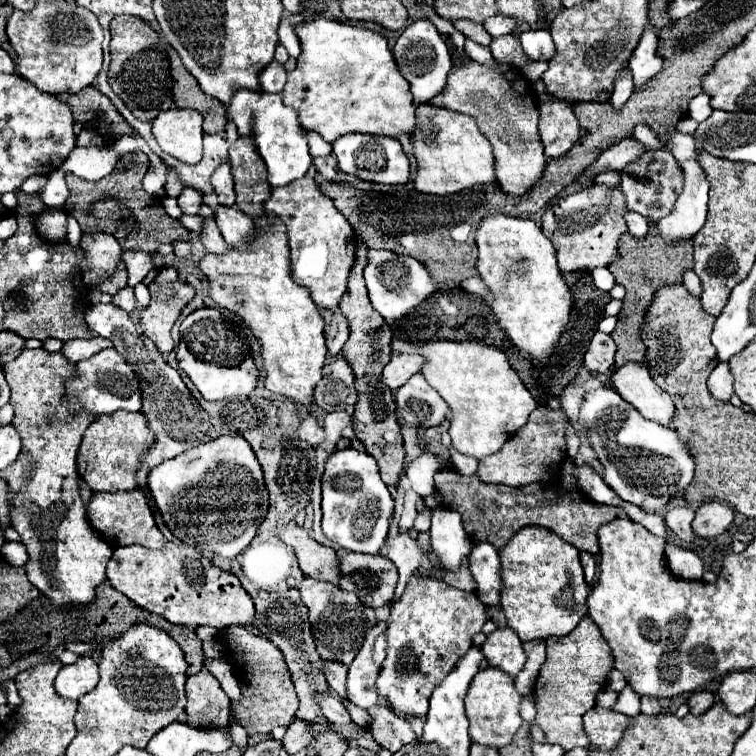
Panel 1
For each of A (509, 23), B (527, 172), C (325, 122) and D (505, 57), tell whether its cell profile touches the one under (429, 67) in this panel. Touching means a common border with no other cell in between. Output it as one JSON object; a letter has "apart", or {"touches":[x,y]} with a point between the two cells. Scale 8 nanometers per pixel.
{"A":"apart","B":{"touches":[444,87]},"C":{"touches":[403,76]},"D":"apart"}

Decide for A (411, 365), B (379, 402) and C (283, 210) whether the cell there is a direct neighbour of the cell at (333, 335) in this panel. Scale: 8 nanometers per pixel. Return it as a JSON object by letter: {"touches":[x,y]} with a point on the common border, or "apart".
{"A":"apart","B":{"touches":[348,326]},"C":{"touches":[329,310]}}

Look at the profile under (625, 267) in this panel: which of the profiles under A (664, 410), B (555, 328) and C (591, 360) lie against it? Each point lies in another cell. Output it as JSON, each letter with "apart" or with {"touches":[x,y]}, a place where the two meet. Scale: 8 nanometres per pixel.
{"A":{"touches":[630,360]},"B":"apart","C":{"touches":[615,349]}}

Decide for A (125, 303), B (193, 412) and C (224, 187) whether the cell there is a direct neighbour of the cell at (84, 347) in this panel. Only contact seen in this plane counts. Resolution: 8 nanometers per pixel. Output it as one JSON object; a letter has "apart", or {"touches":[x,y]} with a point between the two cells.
{"A":"apart","B":{"touches":[106,338]},"C":"apart"}

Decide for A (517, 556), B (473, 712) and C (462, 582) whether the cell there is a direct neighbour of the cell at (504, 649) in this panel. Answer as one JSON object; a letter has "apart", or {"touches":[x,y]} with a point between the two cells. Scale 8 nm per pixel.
{"A":{"touches":[515,632]},"B":{"touches":[503,671]},"C":"apart"}

